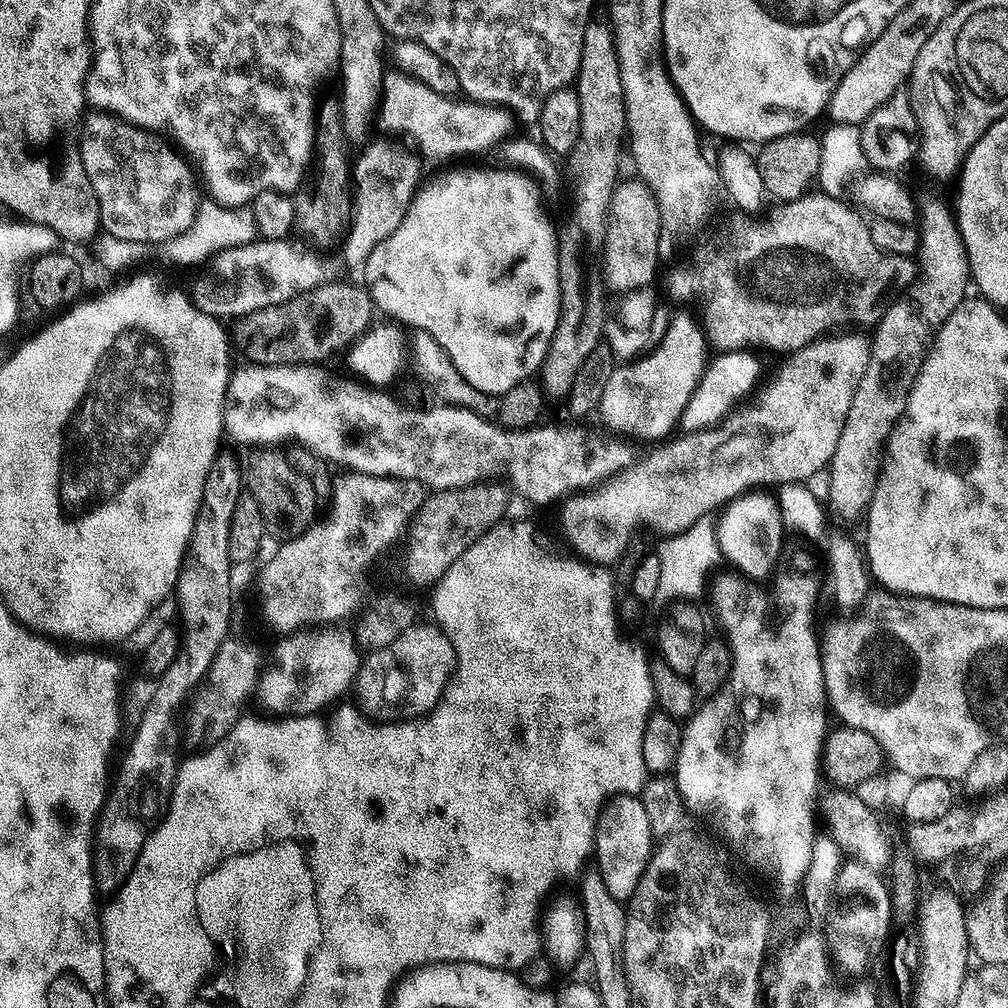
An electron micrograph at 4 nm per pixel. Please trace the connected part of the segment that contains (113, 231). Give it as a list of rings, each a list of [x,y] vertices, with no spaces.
[[[92,110],[85,115],[79,138],[82,166],[86,170],[86,178],[90,178],[90,186],[94,186],[100,227],[107,235],[145,246],[163,246],[178,238],[178,234],[190,230],[202,199],[202,184],[197,169],[188,165],[189,157],[179,147],[171,148],[160,136],[163,135],[159,131],[140,128],[110,112]]]

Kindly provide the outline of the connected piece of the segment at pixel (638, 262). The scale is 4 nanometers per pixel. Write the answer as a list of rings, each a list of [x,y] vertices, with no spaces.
[[[639,178],[621,179],[612,191],[612,201],[608,207],[608,233],[604,243],[604,278],[613,293],[627,294],[636,288],[647,288],[656,276],[656,239],[660,237],[660,206],[656,193]]]

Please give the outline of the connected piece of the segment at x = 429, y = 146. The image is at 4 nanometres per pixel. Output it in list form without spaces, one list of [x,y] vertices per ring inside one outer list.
[[[399,70],[385,71],[382,79],[382,91],[378,103],[380,124],[388,132],[405,132],[417,144],[419,155],[432,160],[448,160],[451,156],[466,156],[470,152],[484,152],[493,148],[509,135],[514,125],[511,115],[503,108],[493,108],[489,104],[474,104],[467,98],[447,98],[434,94],[430,86],[407,76]]]

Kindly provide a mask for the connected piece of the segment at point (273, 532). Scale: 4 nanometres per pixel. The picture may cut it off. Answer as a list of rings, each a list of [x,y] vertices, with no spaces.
[[[256,446],[251,449],[248,456],[248,465],[243,465],[242,476],[246,481],[247,495],[253,496],[258,502],[258,510],[262,510],[264,526],[269,537],[277,536],[277,541],[293,540],[296,536],[301,536],[317,519],[316,503],[318,497],[314,486],[294,466],[290,466],[287,455],[283,451],[277,450],[272,446]]]

